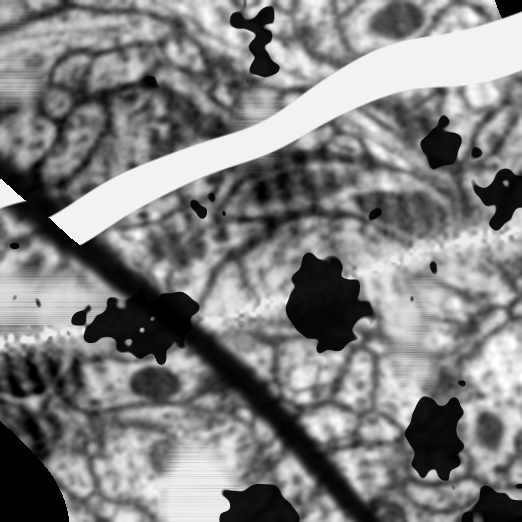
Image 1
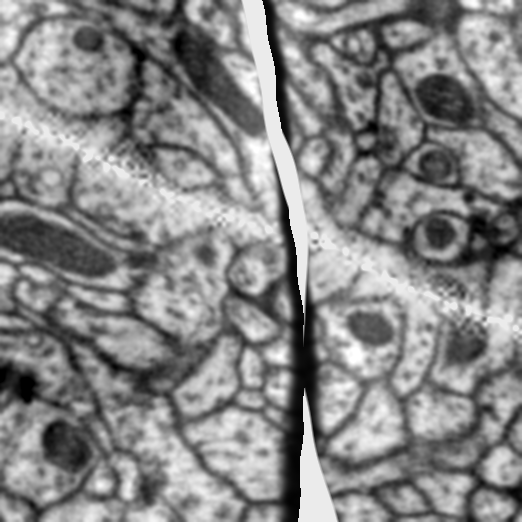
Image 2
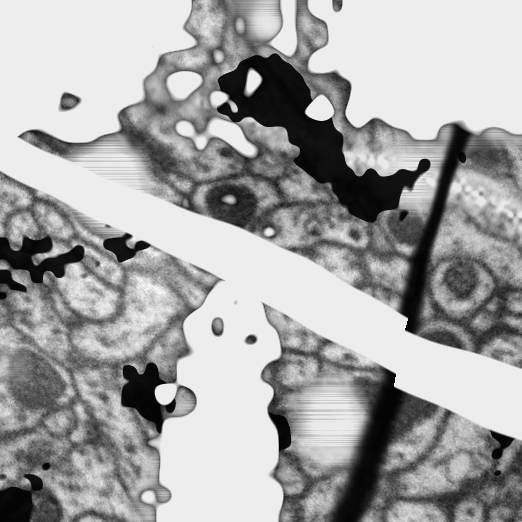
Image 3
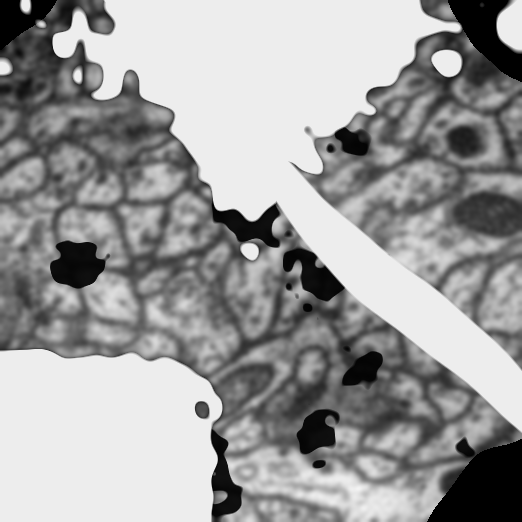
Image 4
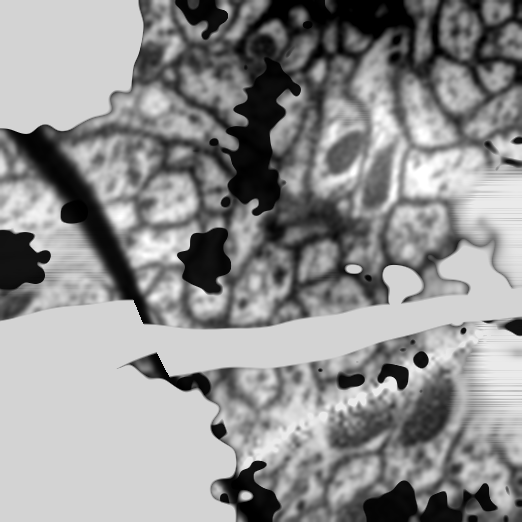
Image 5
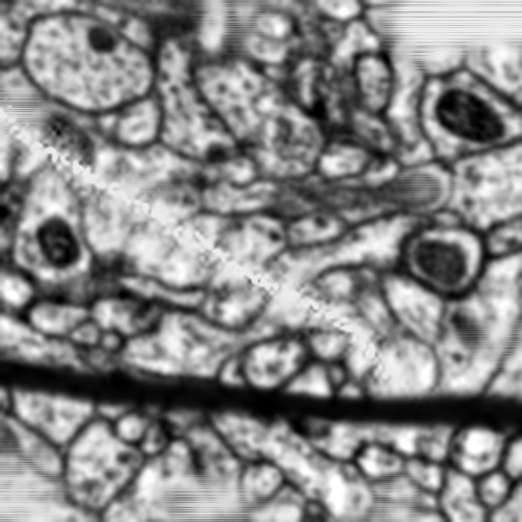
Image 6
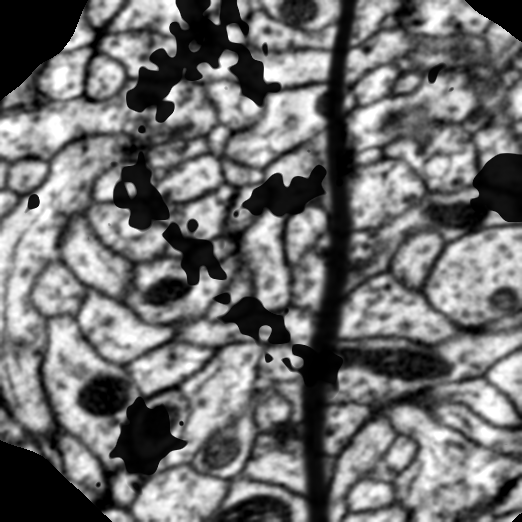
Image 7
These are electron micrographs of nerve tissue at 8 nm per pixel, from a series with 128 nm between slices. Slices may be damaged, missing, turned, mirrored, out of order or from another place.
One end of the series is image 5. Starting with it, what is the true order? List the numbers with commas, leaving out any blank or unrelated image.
5, 3, 2, 7, 6, 4, 1

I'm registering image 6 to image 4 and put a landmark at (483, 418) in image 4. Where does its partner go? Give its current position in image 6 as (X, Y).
(165, 3)

